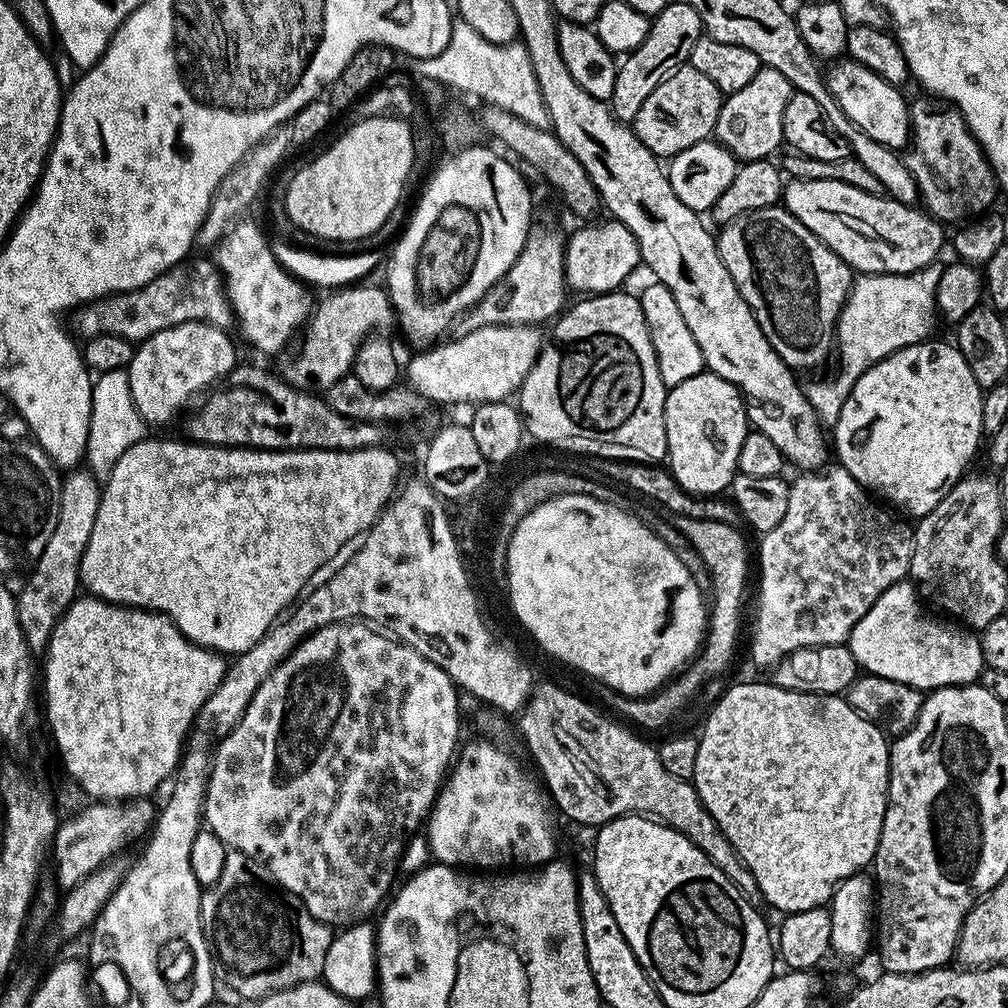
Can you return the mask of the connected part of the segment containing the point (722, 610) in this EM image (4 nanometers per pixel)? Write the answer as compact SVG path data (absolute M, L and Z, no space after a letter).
M685 516L675 517L674 523L678 530L682 530L682 534L686 534L686 538L690 538L690 546L694 546L694 550L702 554L702 562L706 562L706 570L710 570L712 591L708 626L699 653L657 692L651 692L649 696L623 696L621 692L614 691L607 693L609 706L614 711L621 712L629 725L637 724L632 725L637 729L664 728L671 720L678 719L703 694L704 687L714 683L731 666L732 659L736 656L736 643L740 640L744 591L748 588L748 544L739 532L741 529L735 524Z

